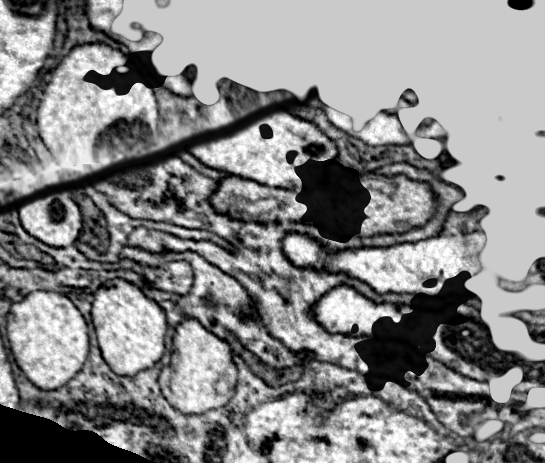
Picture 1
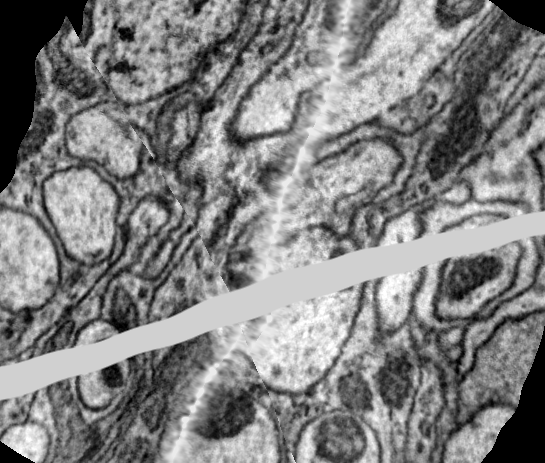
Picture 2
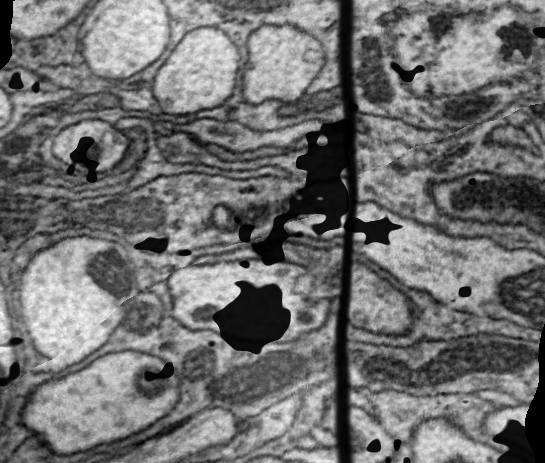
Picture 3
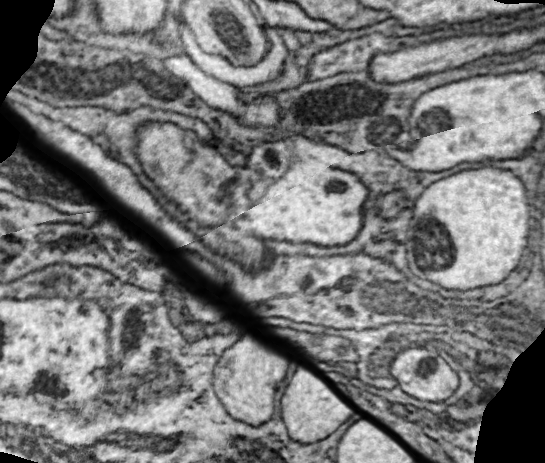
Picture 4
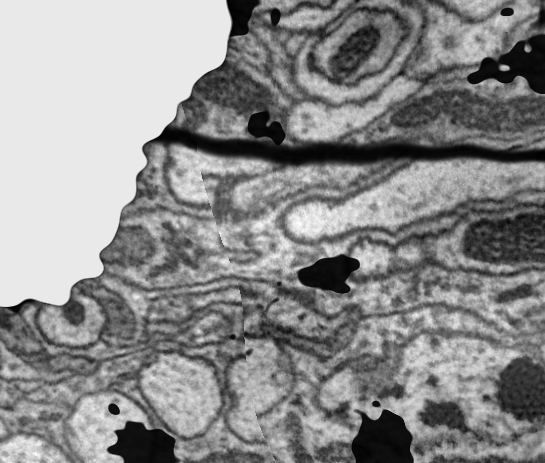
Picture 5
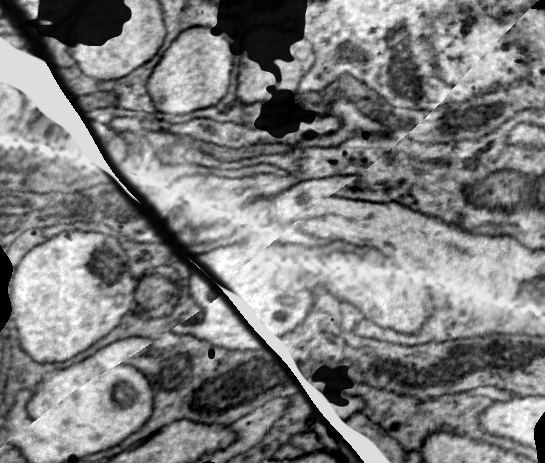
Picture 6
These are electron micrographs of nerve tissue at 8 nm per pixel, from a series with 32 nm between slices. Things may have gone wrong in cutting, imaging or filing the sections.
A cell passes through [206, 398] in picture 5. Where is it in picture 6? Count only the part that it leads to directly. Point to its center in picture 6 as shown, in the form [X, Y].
[194, 74]

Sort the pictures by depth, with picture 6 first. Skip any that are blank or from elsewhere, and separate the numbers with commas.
6, 3, 4, 5, 1, 2

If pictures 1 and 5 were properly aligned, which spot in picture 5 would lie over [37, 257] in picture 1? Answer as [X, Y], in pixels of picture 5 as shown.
[70, 364]

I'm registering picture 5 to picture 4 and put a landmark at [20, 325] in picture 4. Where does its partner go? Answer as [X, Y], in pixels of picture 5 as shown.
[488, 368]

